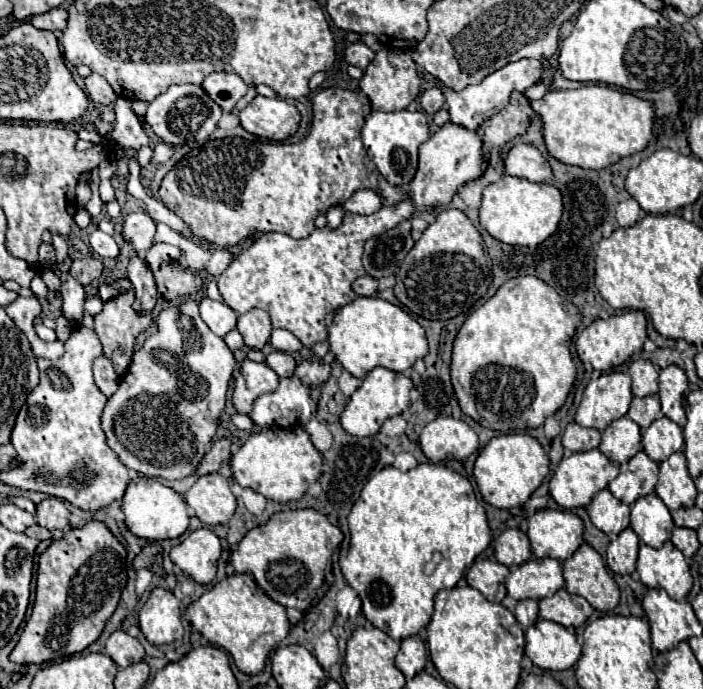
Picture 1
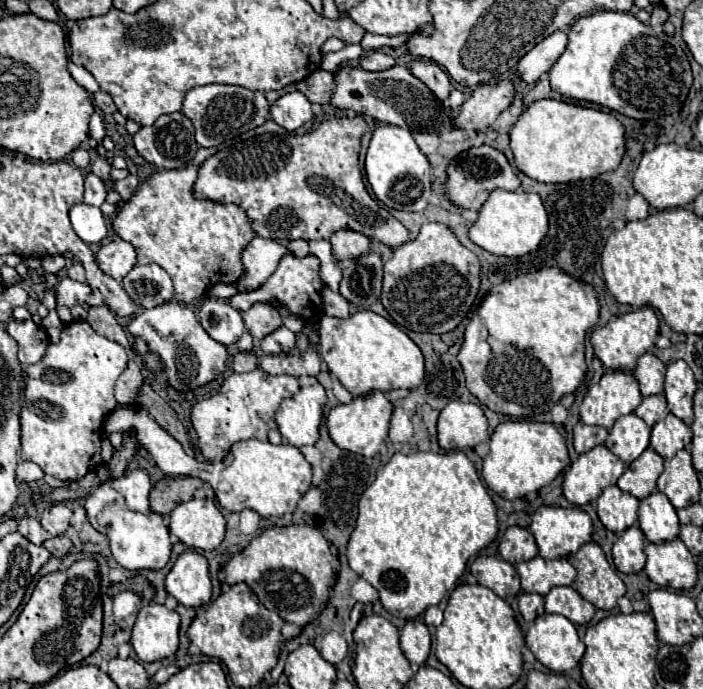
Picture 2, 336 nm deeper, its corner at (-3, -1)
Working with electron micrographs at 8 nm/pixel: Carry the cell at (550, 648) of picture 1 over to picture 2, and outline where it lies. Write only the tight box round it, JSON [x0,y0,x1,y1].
[525,615,585,673]

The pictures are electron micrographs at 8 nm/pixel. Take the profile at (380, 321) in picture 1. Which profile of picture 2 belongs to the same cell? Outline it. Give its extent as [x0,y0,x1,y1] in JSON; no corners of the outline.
[319,311,425,397]

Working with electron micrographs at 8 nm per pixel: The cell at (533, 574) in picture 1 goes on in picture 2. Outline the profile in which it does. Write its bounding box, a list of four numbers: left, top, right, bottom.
[517,557,577,595]

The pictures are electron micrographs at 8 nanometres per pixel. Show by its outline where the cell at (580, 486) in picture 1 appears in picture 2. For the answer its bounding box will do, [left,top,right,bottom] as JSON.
[563,445,623,505]

